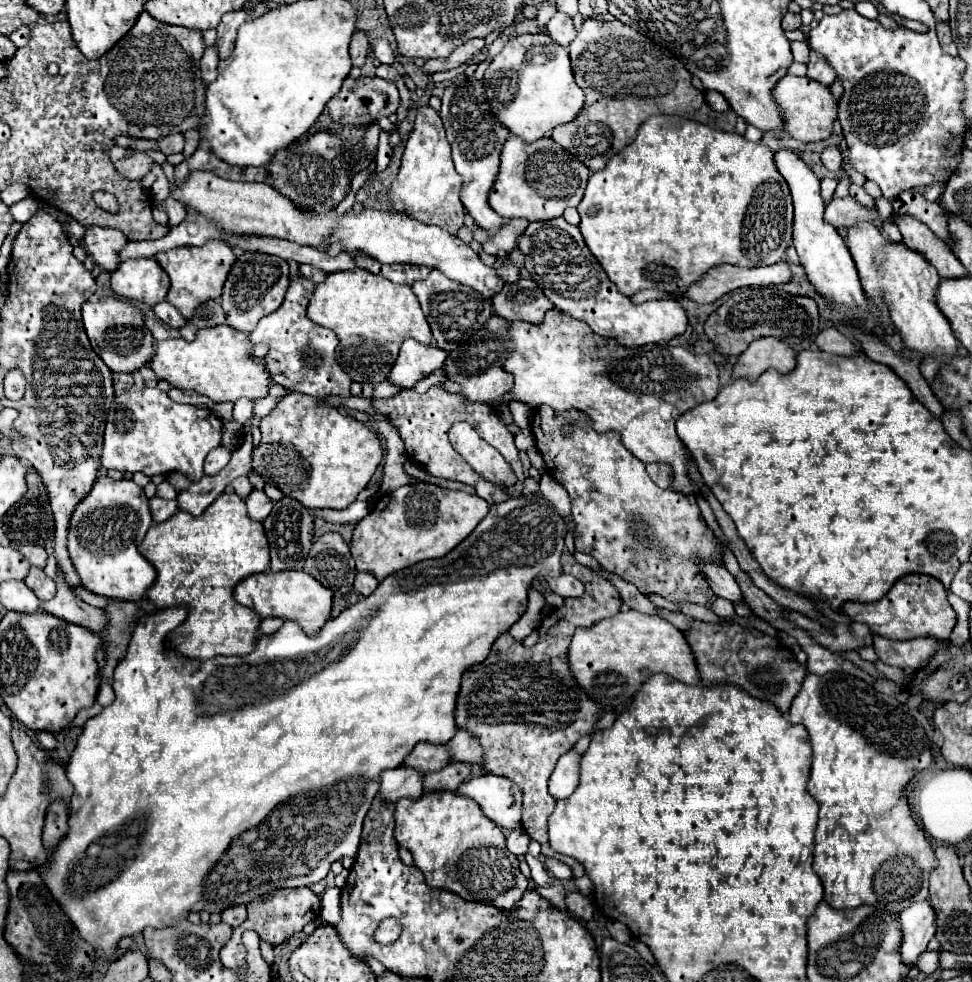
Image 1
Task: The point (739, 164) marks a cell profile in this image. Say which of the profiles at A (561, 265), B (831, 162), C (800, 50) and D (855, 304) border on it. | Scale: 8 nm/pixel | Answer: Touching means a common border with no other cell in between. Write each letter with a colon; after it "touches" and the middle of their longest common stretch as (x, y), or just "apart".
A: touches (600, 263)
B: apart
C: apart
D: touches (790, 194)

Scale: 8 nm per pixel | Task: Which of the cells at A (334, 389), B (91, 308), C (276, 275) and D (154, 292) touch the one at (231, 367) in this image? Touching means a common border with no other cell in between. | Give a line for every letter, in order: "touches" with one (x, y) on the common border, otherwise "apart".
A: touches (267, 371)
B: touches (152, 353)
C: touches (236, 329)
D: apart

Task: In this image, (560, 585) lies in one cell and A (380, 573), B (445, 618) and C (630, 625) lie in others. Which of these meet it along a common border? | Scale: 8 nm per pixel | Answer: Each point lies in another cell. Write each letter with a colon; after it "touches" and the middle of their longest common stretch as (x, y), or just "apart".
A: apart
B: touches (554, 576)
C: apart

